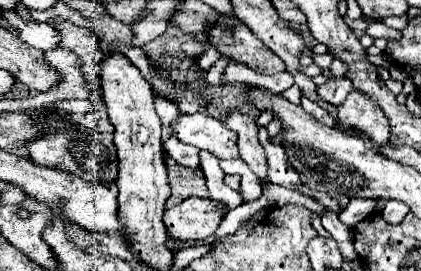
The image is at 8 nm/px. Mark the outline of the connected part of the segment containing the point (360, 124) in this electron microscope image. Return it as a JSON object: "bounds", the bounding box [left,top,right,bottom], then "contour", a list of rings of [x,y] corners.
{"bounds":[338,92,390,146],"contour":[[[350,92],[342,106],[338,106],[338,120],[350,128],[368,134],[378,146],[386,144],[390,134],[390,122],[374,100],[362,96],[362,92]]]}

